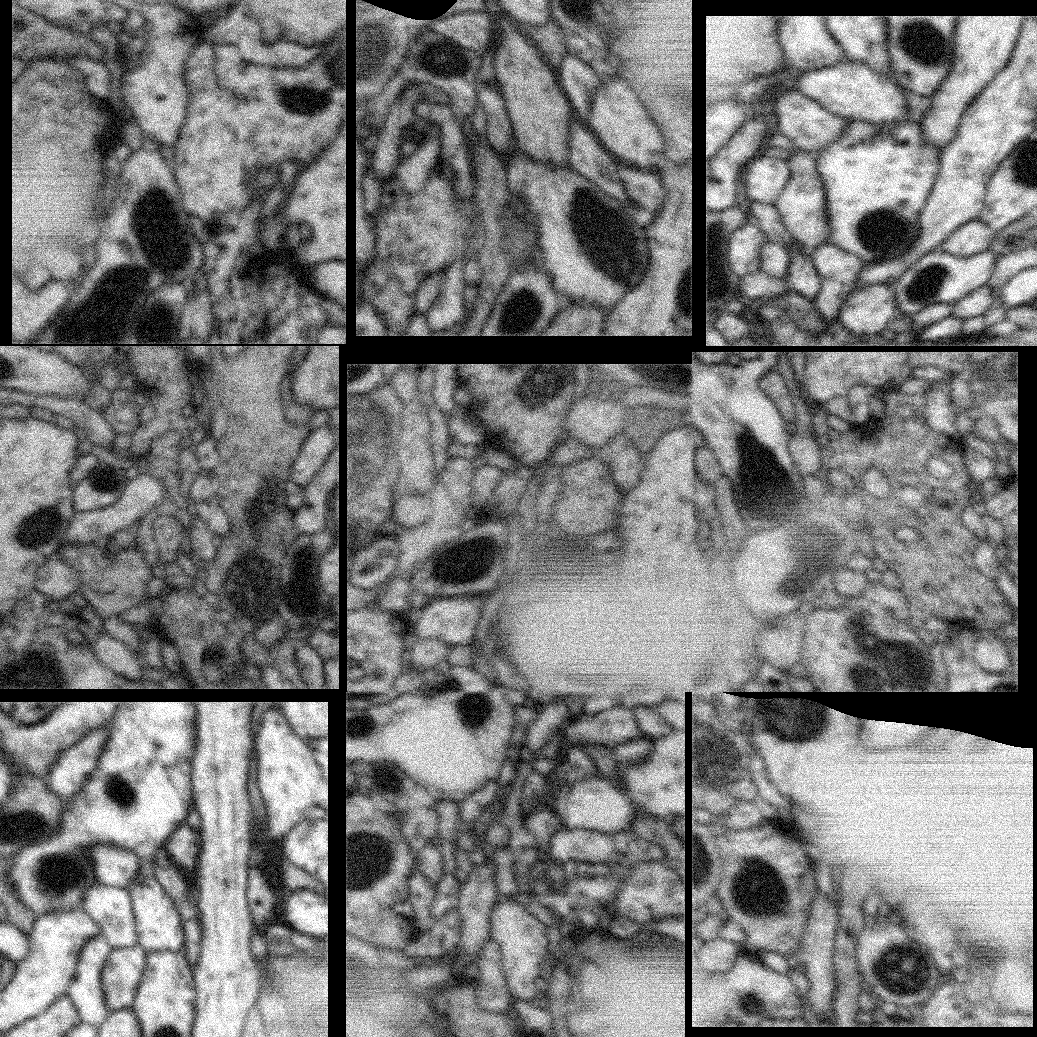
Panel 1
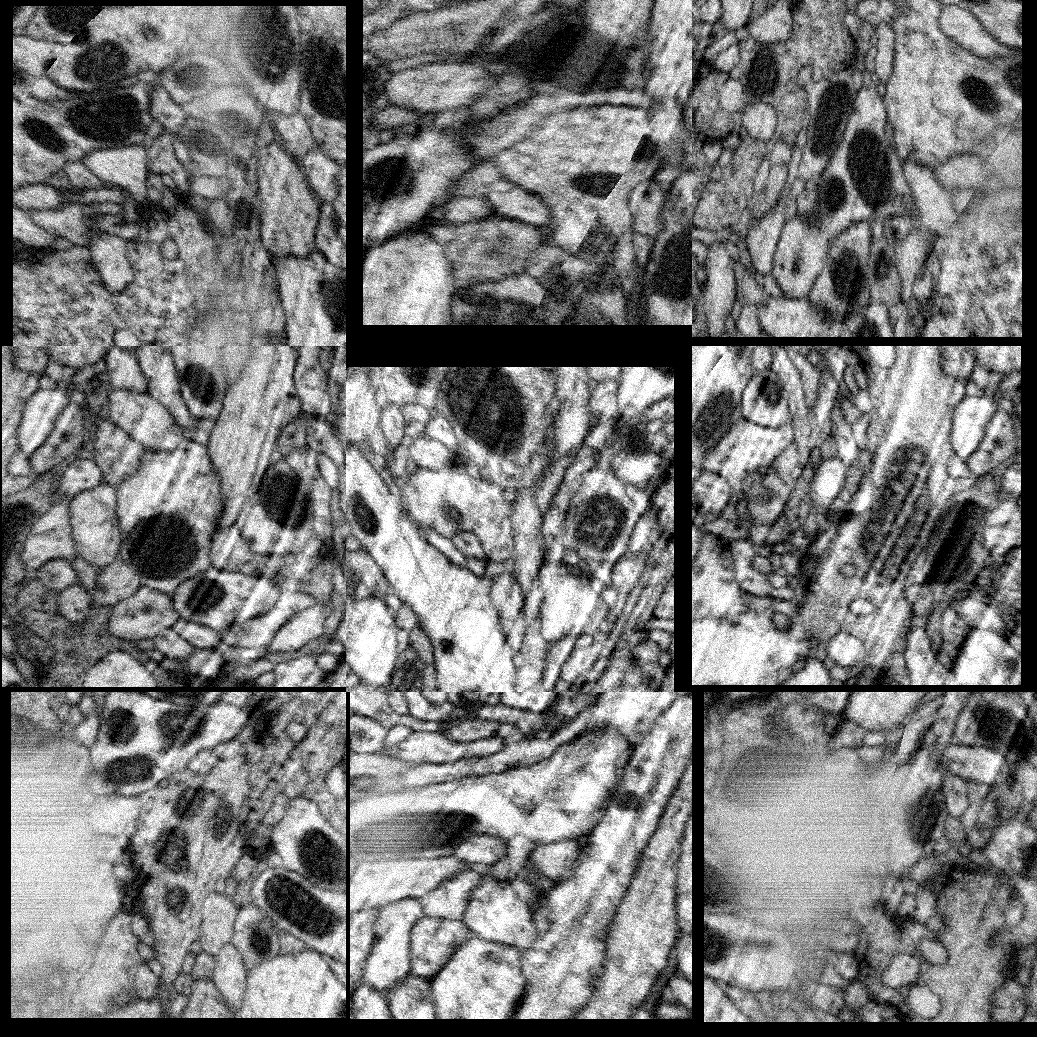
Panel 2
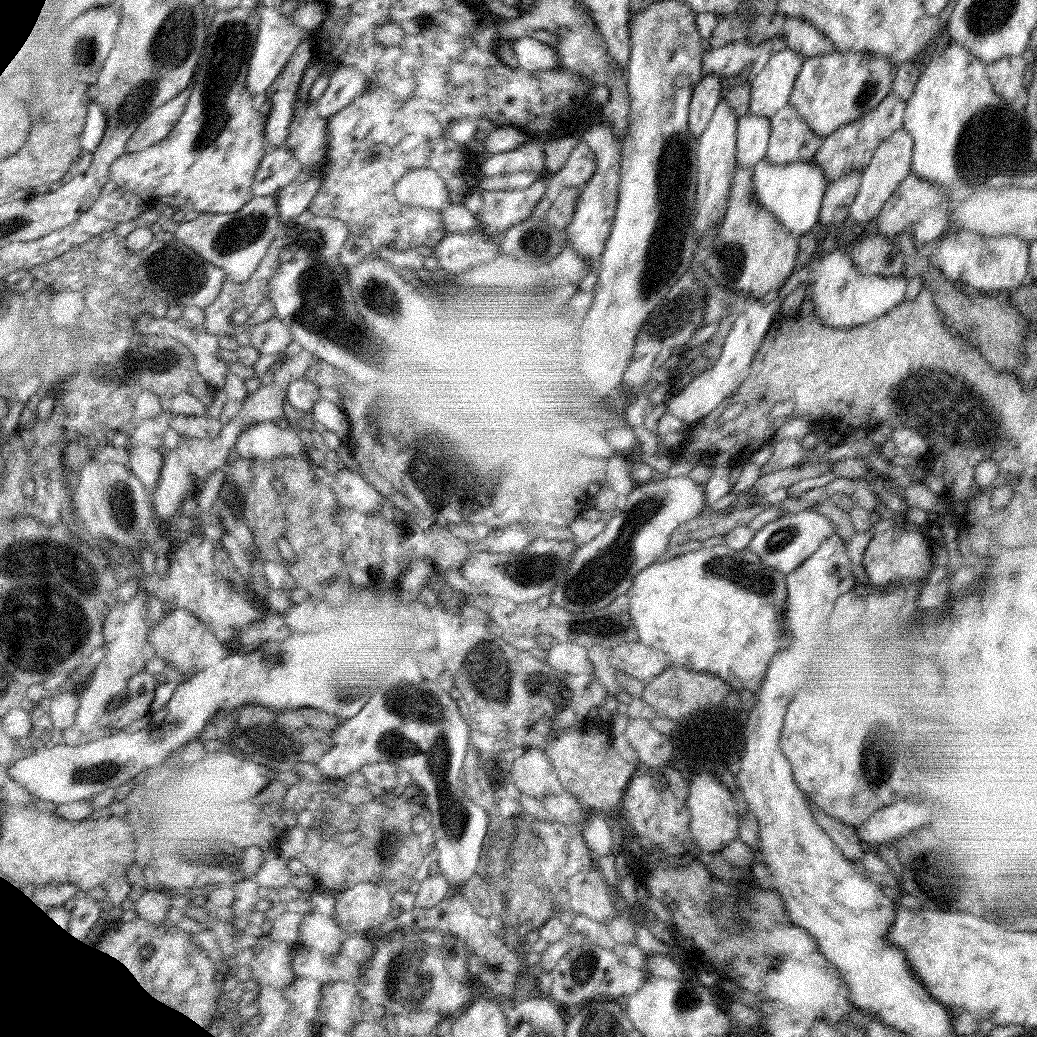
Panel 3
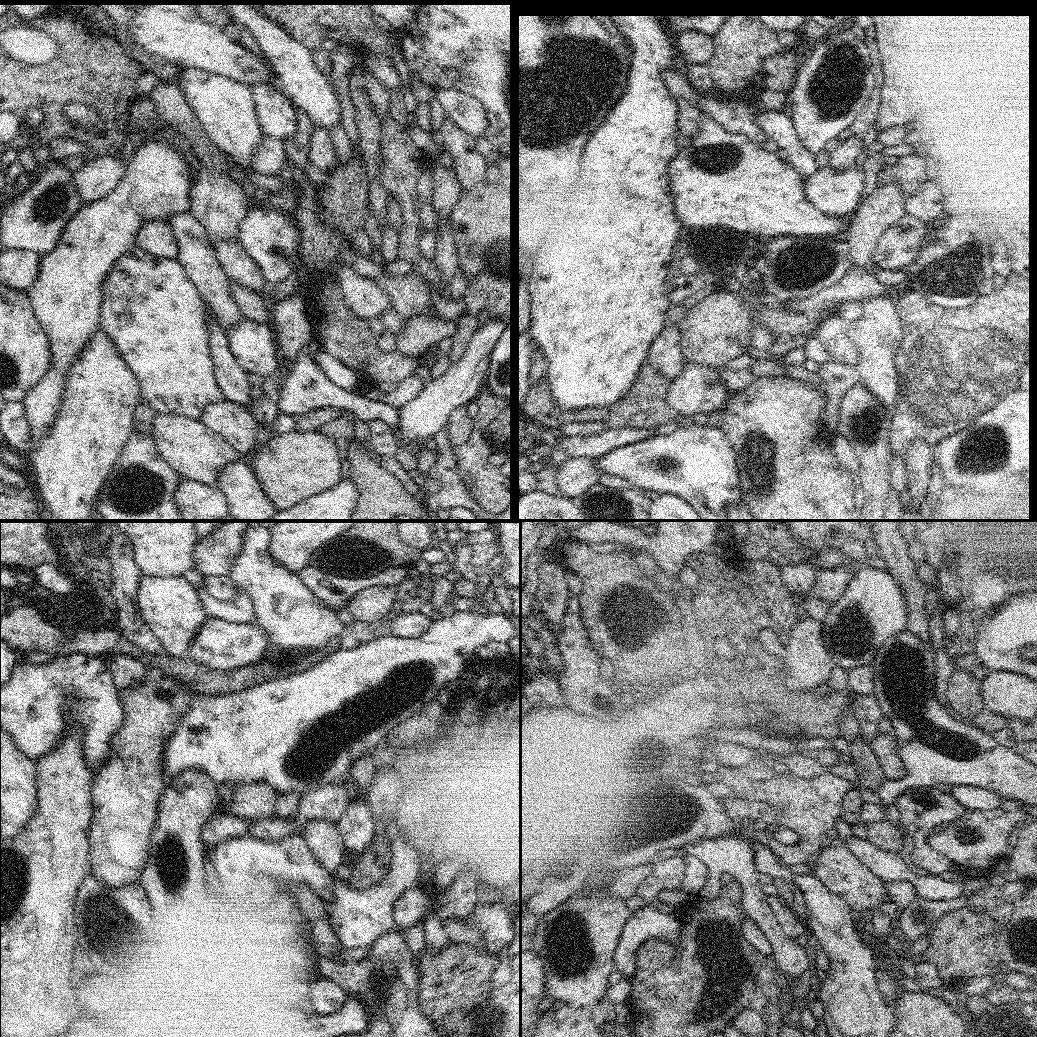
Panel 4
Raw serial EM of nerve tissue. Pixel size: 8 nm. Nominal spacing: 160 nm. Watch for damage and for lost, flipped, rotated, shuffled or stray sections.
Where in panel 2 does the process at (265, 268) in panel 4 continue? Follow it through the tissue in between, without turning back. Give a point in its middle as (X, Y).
(48, 540)

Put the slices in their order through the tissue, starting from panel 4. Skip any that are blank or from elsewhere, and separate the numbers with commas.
4, 1, 2, 3

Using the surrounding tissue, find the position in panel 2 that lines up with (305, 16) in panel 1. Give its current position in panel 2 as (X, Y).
(1014, 24)

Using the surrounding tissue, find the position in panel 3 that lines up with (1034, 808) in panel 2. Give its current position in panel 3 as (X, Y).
(611, 309)

